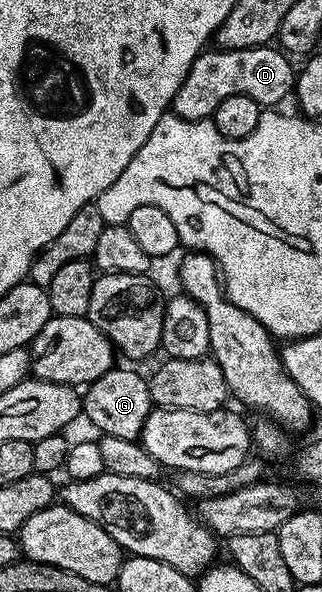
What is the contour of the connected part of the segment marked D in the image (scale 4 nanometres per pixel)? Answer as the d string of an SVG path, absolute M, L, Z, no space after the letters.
M267 44L247 50L212 50L199 54L188 76L184 76L184 84L180 84L172 103L173 113L178 117L189 122L209 119L220 100L228 100L228 96L252 96L252 100L259 102L263 108L277 107L277 102L291 97L296 70L290 67L291 59L281 49Z

